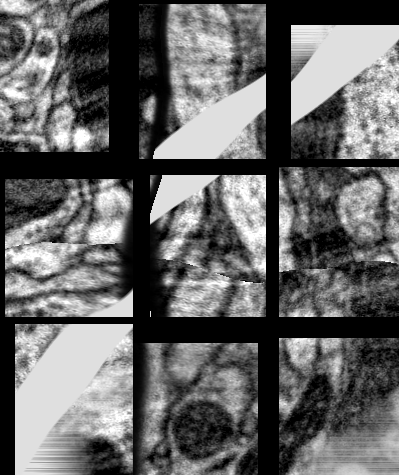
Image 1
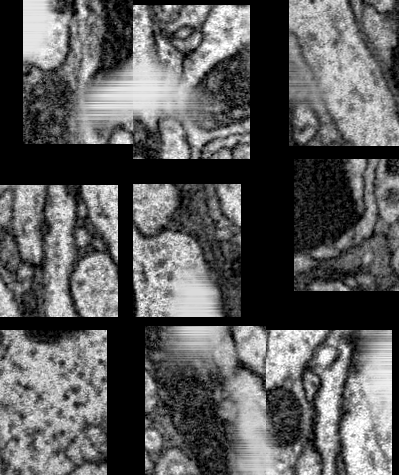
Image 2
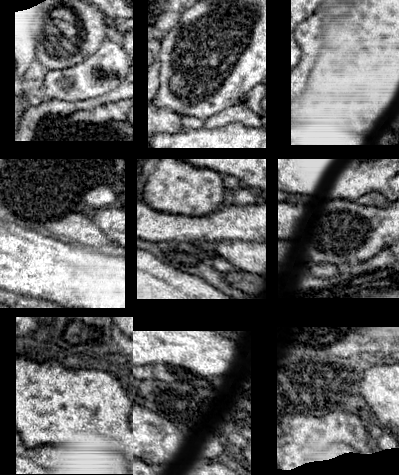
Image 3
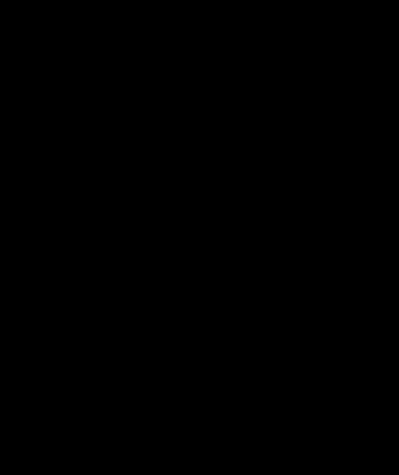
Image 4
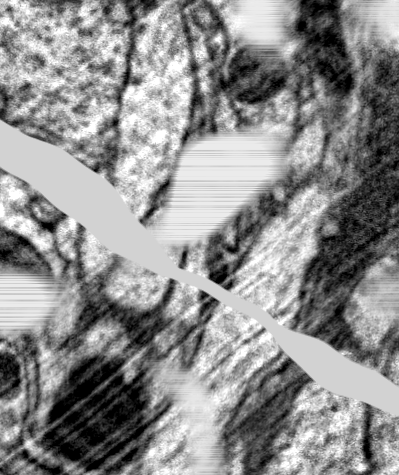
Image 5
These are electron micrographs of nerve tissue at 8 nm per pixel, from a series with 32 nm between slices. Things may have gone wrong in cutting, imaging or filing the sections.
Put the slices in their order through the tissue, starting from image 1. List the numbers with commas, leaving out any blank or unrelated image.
1, 3, 2, 5

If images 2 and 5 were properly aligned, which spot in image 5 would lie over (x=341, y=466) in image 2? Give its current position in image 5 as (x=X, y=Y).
(x=195, y=118)

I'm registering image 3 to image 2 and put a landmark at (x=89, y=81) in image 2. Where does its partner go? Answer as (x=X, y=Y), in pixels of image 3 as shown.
(x=336, y=344)

